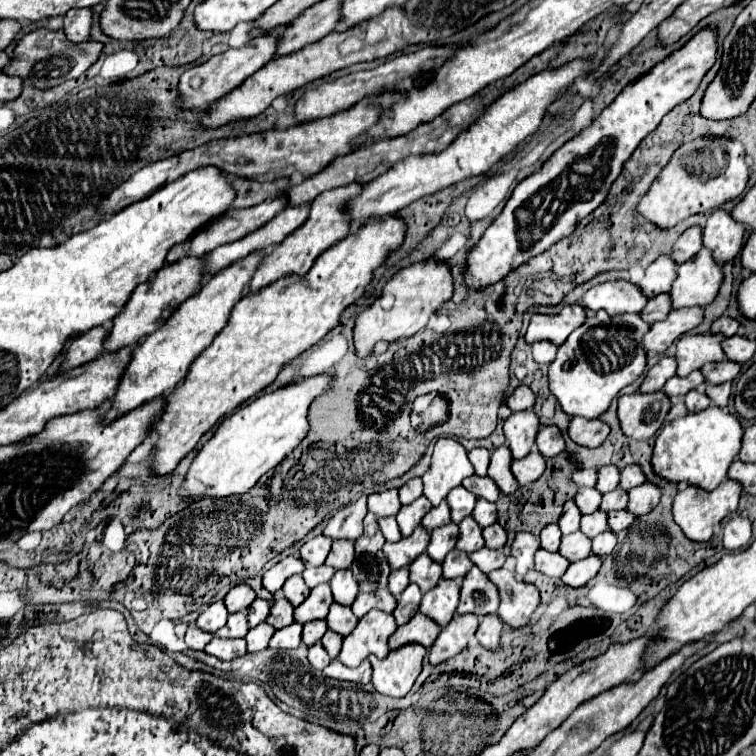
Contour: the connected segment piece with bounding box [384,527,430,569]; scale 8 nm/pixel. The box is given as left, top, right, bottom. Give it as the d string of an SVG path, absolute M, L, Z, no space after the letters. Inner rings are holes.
M416 527L410 537L400 539L398 543L384 543L384 555L388 559L388 565L392 569L408 567L418 555L426 551L428 539L430 539L430 533Z

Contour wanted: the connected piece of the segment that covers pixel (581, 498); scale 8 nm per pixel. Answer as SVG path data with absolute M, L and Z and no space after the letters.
M580 487L576 497L574 497L574 503L582 515L588 515L588 513L594 513L598 509L600 499L602 499L602 495L596 489L582 489Z

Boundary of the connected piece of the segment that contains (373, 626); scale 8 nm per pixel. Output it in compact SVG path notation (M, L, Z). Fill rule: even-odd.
M368 611L356 629L344 637L338 661L346 667L358 667L368 655L384 659L388 655L388 639L396 631L396 621L390 613Z

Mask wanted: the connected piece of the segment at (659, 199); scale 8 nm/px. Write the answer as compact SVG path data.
M726 137L694 139L674 151L668 165L660 171L648 193L636 205L636 213L660 229L670 229L690 215L718 209L742 195L748 183L748 173L744 147L738 141L730 141Z

